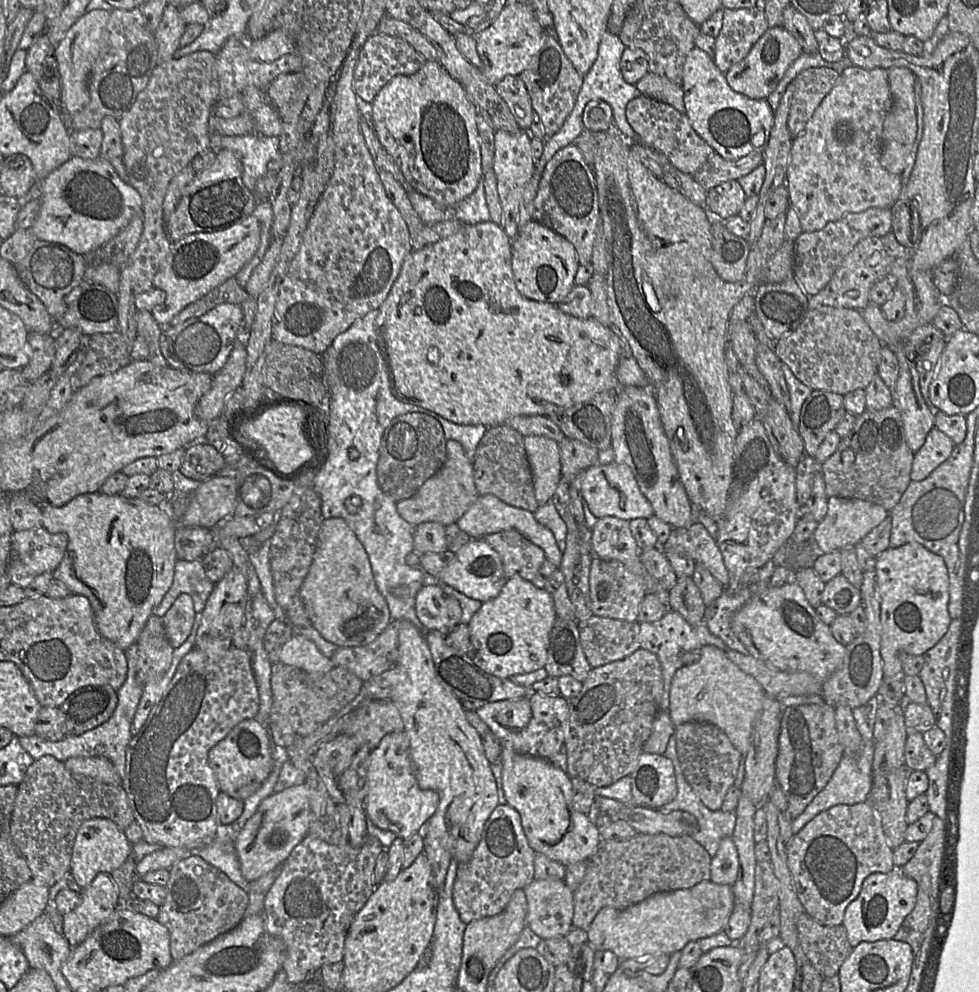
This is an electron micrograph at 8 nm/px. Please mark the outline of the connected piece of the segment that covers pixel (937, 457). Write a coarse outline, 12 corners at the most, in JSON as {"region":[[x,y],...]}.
{"region":[[933,427],[914,453],[911,481],[925,479],[955,444]]}

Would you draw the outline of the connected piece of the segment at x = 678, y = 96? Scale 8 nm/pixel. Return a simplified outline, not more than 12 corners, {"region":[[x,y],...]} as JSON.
{"region":[[647,72],[637,83],[641,95],[684,112],[678,82]]}

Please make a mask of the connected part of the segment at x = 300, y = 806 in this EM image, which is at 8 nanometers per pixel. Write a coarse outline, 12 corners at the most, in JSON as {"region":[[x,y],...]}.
{"region":[[306,783],[274,792],[235,835],[250,883],[309,833]]}

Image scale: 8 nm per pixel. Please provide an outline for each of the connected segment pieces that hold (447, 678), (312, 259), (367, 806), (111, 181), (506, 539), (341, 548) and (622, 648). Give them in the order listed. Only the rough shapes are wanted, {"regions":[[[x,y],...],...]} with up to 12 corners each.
{"regions":[[[424,631],[439,684],[463,705],[480,737],[490,732],[476,710],[534,691],[479,668]],[[335,78],[334,169],[279,286],[273,339],[323,355],[413,249]],[[404,731],[368,759],[367,819],[402,839],[422,832],[438,792],[419,787]],[[72,156],[42,181],[31,228],[82,255],[136,215],[109,161]],[[514,529],[482,539],[499,553],[506,578],[532,581],[542,548]],[[324,519],[300,595],[337,647],[392,621],[368,555]],[[592,615],[578,620],[592,668],[640,649],[640,624]]]}

